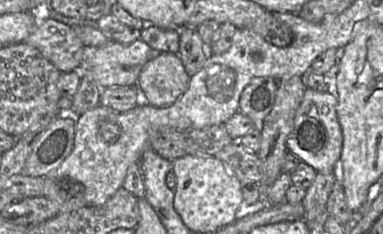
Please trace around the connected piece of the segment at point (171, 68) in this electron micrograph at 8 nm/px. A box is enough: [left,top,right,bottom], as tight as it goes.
[135,53,190,108]

